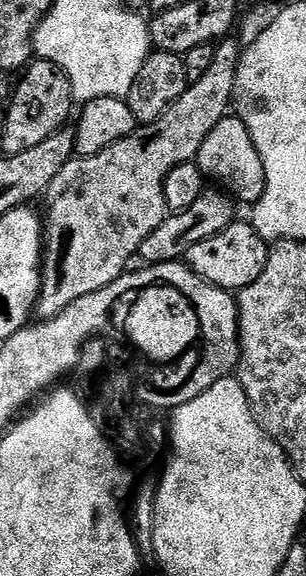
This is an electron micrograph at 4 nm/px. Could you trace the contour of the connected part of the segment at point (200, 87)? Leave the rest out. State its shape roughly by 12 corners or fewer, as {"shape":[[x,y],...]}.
{"shape":[[243,44],[46,191],[38,319],[112,285],[229,116]]}

